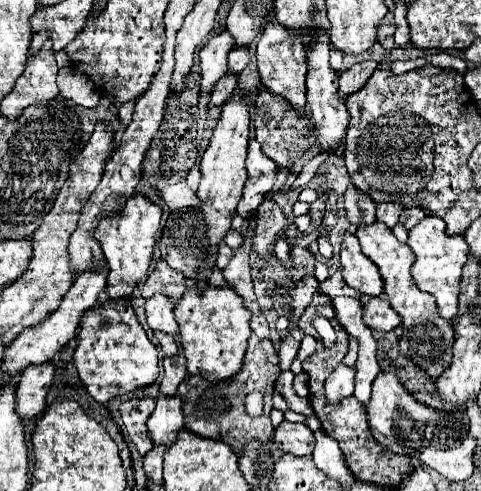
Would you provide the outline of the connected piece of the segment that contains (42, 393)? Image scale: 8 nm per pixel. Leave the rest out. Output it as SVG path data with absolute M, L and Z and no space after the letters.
M32 365L16 385L16 409L22 421L38 417L46 407L46 395L54 377L54 365Z

